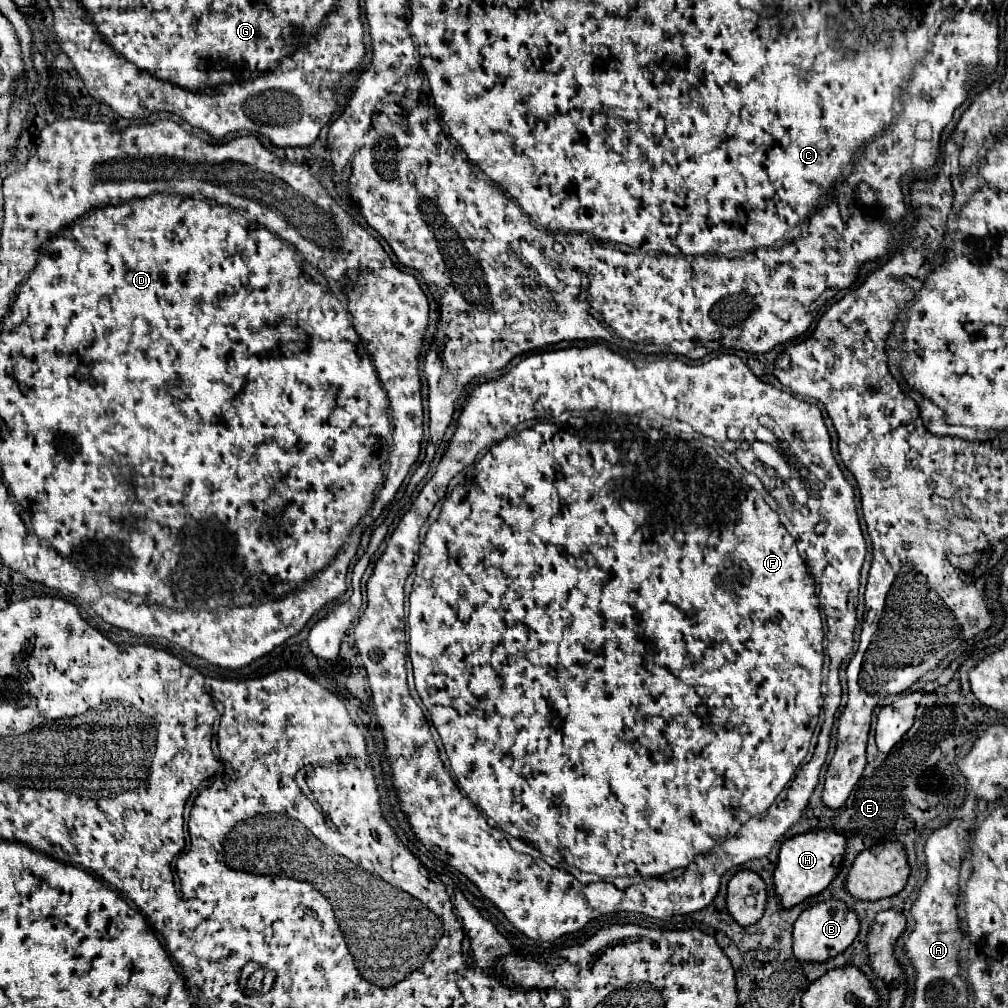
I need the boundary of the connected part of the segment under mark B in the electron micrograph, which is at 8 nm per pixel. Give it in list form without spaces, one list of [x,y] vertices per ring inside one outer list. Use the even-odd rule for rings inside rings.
[[[827,899],[821,903],[815,903],[807,907],[799,919],[795,921],[795,933],[793,933],[793,953],[795,957],[805,963],[805,961],[815,961],[823,963],[839,953],[843,953],[853,939],[859,933],[859,917],[853,909],[849,909],[843,901],[837,899]]]

